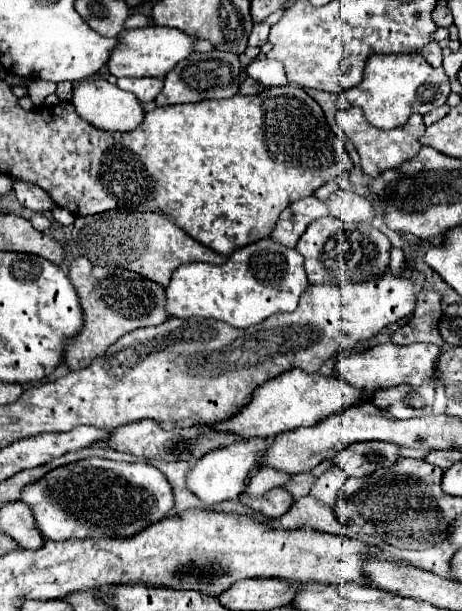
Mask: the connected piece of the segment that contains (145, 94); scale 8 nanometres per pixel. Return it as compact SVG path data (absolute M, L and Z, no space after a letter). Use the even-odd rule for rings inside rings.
M124 77L124 79L118 79L116 85L120 89L124 89L124 91L134 93L142 105L148 105L162 91L164 79L156 79L156 77L140 77L140 79L136 79L136 77Z

